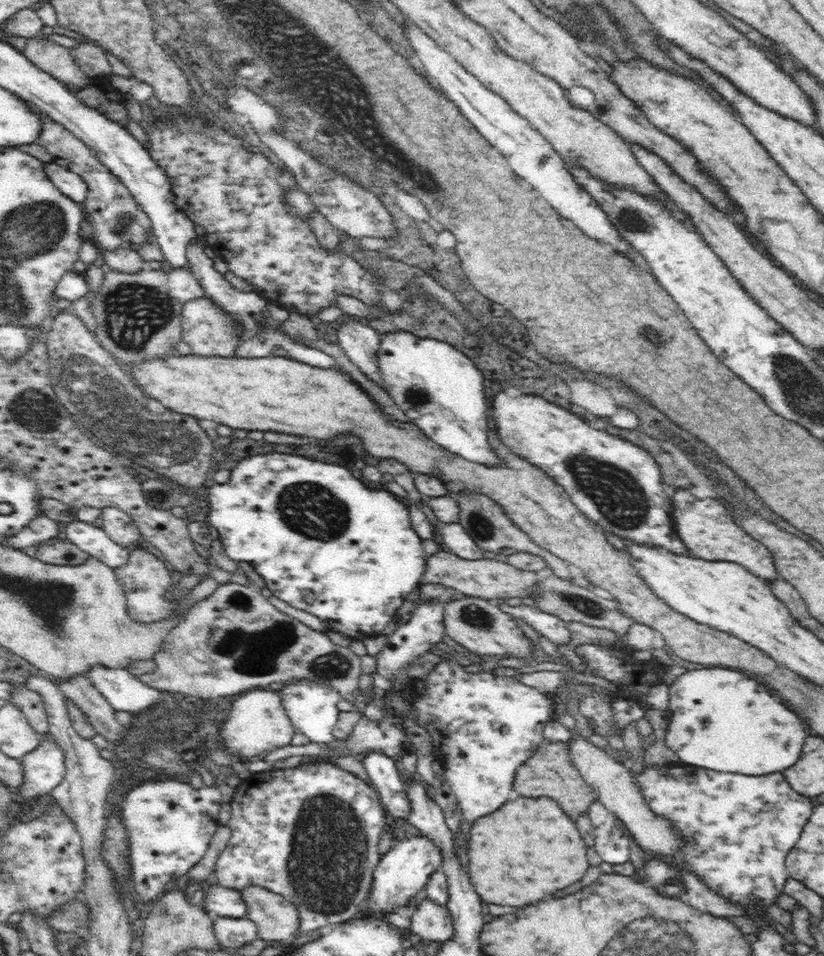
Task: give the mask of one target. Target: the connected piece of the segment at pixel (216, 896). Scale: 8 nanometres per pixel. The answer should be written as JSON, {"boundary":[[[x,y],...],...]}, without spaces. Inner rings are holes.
{"boundary":[[[214,882],[206,884],[210,896],[204,902],[204,910],[210,912],[210,916],[224,916],[224,918],[246,918],[248,906],[238,890],[222,888]]]}

